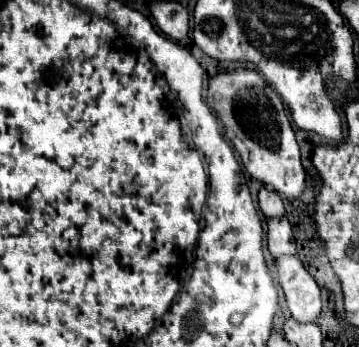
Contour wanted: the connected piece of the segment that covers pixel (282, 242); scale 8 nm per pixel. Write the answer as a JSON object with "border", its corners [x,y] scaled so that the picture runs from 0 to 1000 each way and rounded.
{"border":[[[741,628],[747,646],[747,720],[763,744],[791,732],[825,732],[825,697],[813,686],[813,657],[802,628]]]}

